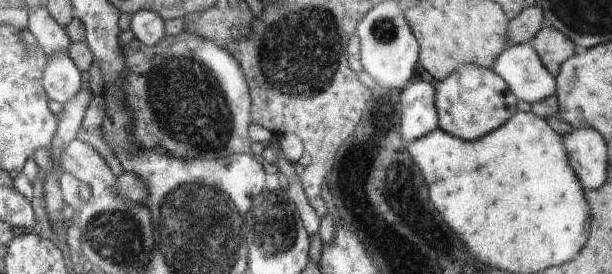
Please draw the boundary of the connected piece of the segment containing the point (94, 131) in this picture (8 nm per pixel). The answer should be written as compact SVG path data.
M104 93L93 96L85 109L80 129L75 138L89 143L104 158L114 175L120 177L125 171L103 137L102 129L106 110L107 103Z

